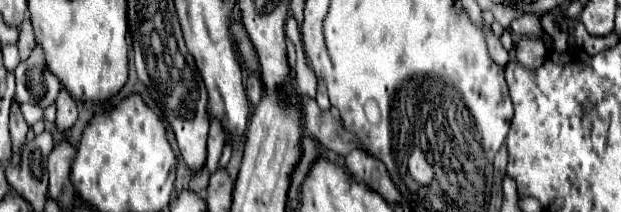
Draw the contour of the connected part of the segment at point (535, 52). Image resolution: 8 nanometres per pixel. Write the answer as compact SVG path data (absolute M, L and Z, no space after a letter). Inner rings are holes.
M523 38L517 44L517 60L521 64L525 64L525 68L537 68L537 64L541 64L541 58L545 60L545 46L541 40L537 38Z

